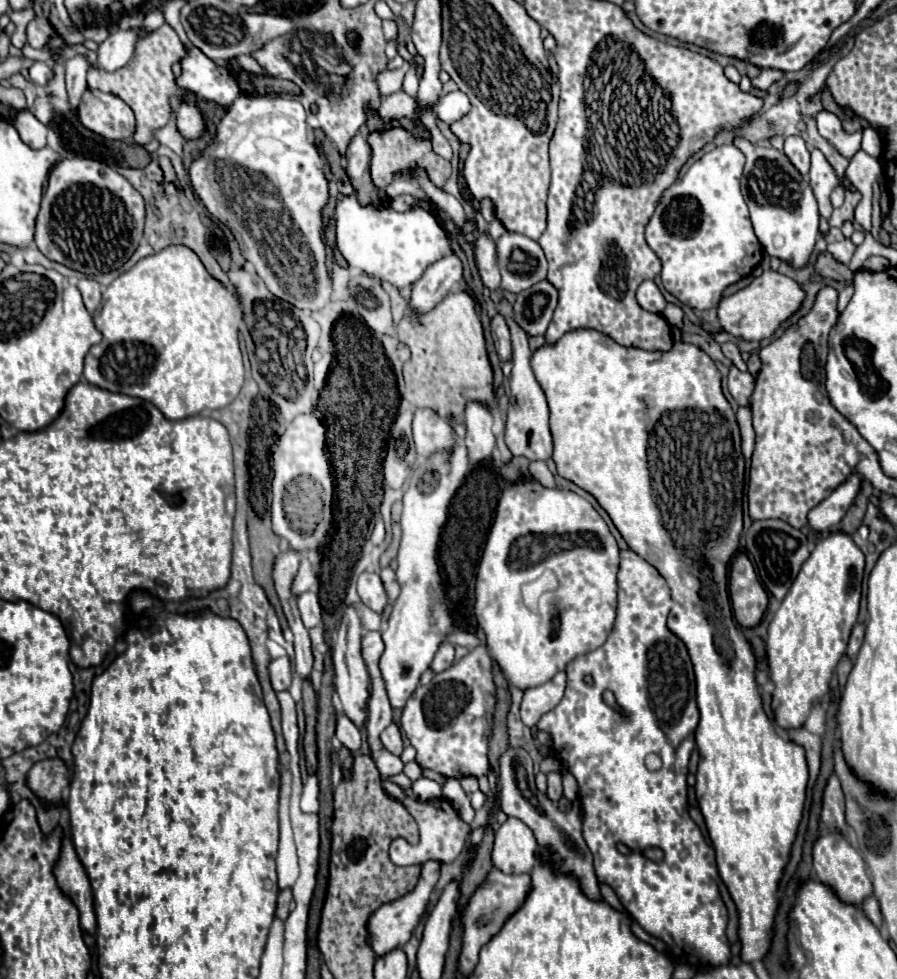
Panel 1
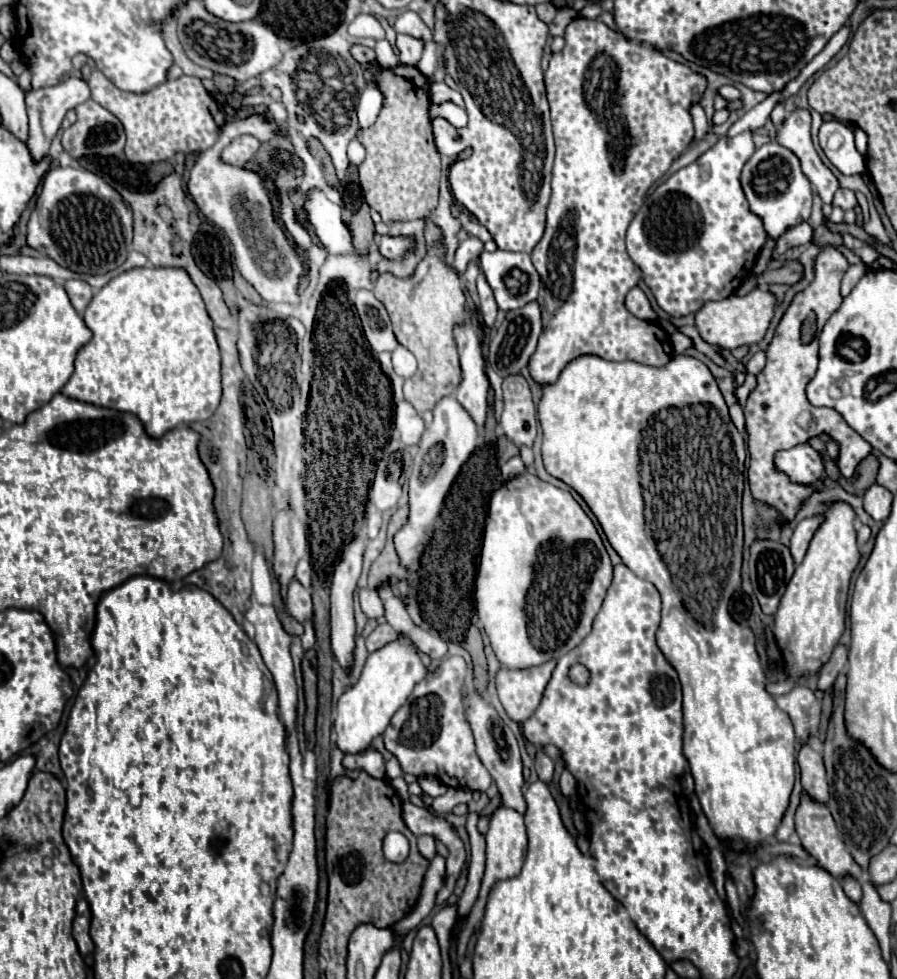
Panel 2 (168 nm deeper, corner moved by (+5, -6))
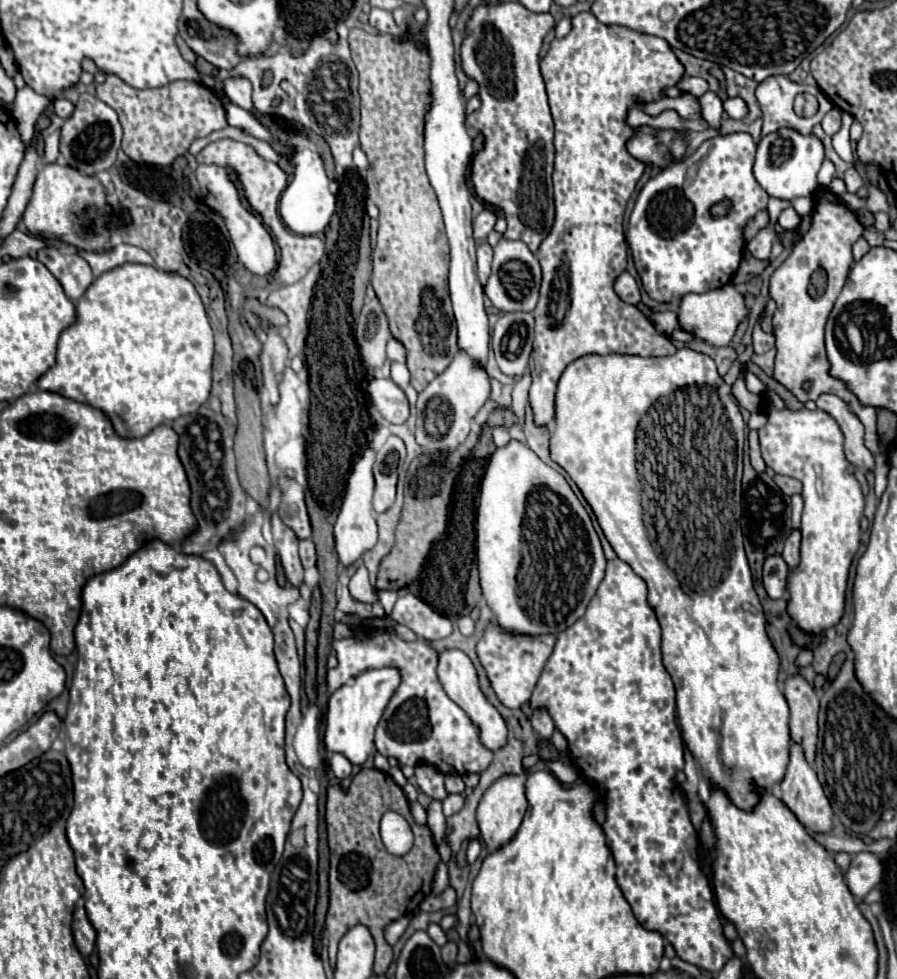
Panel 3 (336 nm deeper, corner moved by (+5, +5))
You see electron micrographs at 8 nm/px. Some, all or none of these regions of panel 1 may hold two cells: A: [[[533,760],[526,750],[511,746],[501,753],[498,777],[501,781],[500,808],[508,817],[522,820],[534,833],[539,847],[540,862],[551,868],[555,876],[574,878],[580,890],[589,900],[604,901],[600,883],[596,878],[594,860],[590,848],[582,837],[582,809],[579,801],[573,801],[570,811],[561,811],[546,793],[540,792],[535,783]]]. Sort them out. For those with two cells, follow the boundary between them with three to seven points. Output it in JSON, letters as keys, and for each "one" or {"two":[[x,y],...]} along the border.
{"A":"one"}

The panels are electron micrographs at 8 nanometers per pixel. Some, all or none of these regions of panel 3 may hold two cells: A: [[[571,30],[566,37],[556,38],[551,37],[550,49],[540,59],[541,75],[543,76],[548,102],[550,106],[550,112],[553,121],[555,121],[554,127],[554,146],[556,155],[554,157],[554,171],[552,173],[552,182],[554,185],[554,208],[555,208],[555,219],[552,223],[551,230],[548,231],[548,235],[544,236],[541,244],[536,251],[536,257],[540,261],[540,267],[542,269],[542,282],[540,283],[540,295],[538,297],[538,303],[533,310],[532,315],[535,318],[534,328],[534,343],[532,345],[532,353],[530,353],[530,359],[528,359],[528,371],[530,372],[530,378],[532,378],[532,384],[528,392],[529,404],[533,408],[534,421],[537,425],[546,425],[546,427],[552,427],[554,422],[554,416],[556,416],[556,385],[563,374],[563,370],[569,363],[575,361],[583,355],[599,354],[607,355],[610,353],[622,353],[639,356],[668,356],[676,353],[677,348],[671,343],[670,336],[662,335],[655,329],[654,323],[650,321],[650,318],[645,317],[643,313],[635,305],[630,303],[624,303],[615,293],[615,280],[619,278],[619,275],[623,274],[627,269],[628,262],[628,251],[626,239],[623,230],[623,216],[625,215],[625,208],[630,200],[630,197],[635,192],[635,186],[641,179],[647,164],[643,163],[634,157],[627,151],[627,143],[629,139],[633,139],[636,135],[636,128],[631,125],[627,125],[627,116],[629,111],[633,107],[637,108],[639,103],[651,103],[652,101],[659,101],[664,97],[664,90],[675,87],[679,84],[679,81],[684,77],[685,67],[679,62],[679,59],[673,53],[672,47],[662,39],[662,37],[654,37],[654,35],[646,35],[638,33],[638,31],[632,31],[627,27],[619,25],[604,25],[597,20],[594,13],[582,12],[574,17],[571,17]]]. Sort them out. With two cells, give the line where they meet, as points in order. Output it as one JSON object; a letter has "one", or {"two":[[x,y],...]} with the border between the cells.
{"A":"one"}

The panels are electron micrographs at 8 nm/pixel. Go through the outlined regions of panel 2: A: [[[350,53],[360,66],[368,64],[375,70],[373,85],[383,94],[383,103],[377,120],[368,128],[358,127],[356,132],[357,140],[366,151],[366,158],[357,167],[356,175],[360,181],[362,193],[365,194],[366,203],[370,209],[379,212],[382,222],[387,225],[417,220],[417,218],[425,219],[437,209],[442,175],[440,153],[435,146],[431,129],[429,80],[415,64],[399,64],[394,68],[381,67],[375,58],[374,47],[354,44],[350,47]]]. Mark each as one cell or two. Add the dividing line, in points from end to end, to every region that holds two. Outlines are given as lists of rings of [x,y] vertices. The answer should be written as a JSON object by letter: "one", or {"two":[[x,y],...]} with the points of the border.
{"A":"one"}

